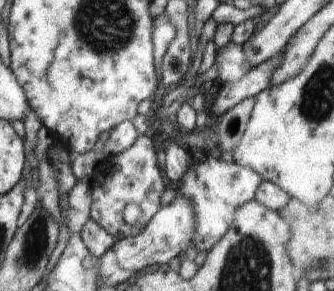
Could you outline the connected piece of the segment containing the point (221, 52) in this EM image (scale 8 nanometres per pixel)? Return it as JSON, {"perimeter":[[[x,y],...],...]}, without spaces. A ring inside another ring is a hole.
{"perimeter":[[[230,40],[224,47],[216,48],[215,63],[218,67],[218,76],[216,80],[222,83],[232,83],[240,79],[249,67],[246,61],[241,45]]]}

